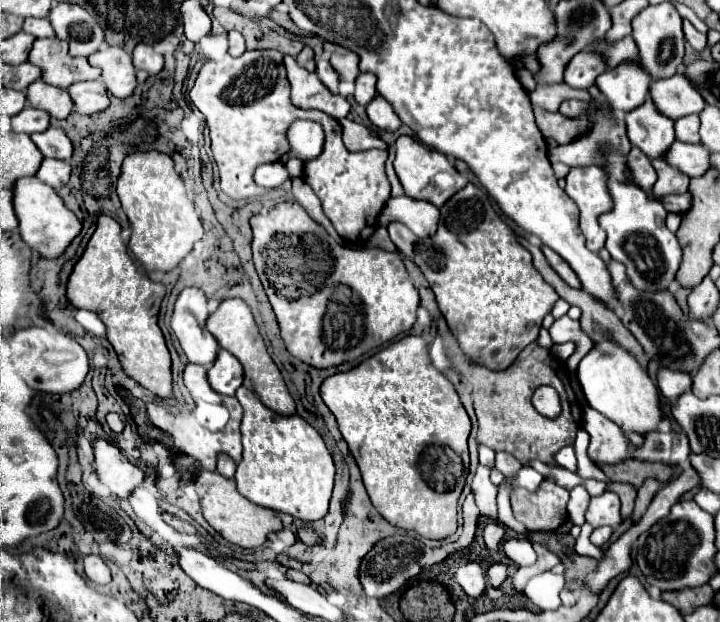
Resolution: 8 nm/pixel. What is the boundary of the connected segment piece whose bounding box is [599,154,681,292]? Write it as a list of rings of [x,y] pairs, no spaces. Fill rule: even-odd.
[[[609,154],[609,164],[603,168],[609,174],[609,192],[613,196],[613,210],[599,216],[601,228],[607,232],[607,244],[611,258],[625,264],[627,280],[643,292],[663,292],[675,282],[675,274],[681,264],[681,246],[673,232],[665,226],[665,208],[657,200],[649,200],[647,194],[635,184],[621,184],[619,170],[625,166],[625,156]]]

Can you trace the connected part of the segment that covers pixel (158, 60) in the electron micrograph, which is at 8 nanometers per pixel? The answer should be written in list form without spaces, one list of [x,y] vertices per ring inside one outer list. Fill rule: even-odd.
[[[139,42],[133,50],[133,66],[137,70],[145,70],[149,76],[155,76],[163,70],[163,56],[157,54],[151,46]]]

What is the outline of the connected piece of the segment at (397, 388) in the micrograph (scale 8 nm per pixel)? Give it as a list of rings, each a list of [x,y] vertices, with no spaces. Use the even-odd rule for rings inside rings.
[[[405,336],[359,366],[329,376],[321,384],[321,398],[335,414],[339,430],[349,444],[373,506],[393,526],[415,530],[423,538],[441,540],[457,530],[457,500],[469,474],[467,438],[471,420],[453,384],[431,364],[421,336]]]

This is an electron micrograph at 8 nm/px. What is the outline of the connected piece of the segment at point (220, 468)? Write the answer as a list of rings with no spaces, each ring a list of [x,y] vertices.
[[[219,454],[219,460],[217,460],[217,472],[219,472],[221,476],[225,476],[225,478],[233,478],[233,474],[235,474],[235,462],[233,462],[229,456]]]

